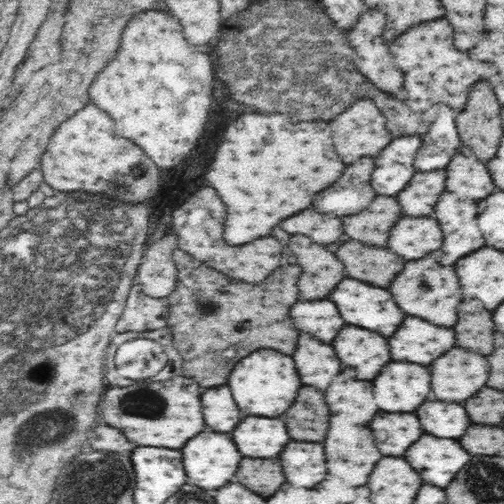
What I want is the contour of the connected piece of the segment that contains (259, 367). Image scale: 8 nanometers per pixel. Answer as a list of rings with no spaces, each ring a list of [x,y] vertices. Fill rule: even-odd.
[[[258,350],[238,362],[238,366],[234,366],[234,374],[230,376],[228,386],[232,388],[232,396],[242,408],[244,416],[276,418],[294,404],[302,382],[296,372],[296,364],[290,356],[280,354],[276,350]]]

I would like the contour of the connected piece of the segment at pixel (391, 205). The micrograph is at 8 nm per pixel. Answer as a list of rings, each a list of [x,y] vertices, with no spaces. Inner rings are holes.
[[[376,196],[372,204],[360,214],[342,218],[344,232],[352,240],[368,242],[372,246],[386,246],[390,228],[402,218],[402,208],[392,196]]]

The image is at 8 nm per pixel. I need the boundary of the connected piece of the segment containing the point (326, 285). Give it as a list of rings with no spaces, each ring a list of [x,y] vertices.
[[[296,234],[290,240],[290,248],[302,266],[302,278],[298,282],[300,296],[306,300],[318,300],[328,296],[338,282],[346,278],[342,262],[334,256],[330,246],[314,244],[308,236]]]

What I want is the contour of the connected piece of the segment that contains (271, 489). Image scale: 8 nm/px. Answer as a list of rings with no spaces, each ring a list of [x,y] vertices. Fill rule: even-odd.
[[[244,458],[230,482],[240,482],[262,496],[272,496],[280,488],[280,484],[286,482],[286,478],[282,474],[278,458]]]

